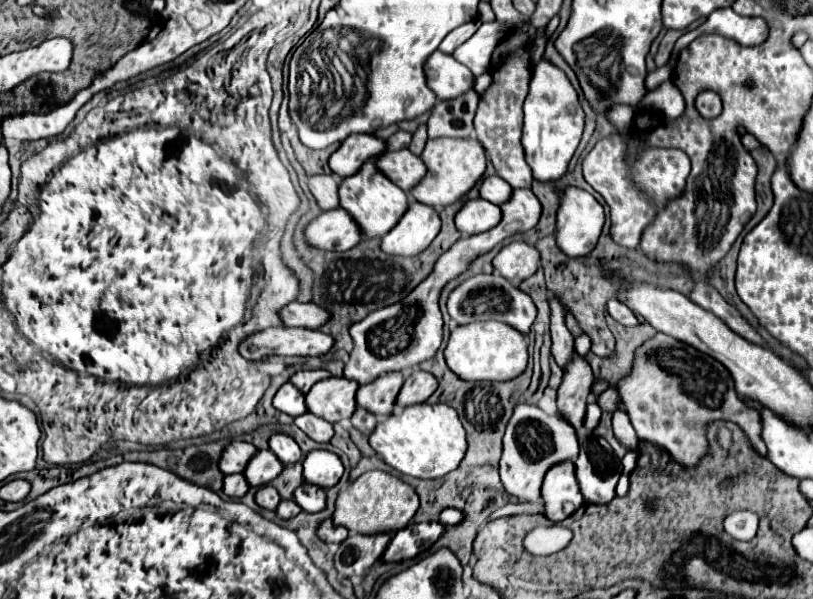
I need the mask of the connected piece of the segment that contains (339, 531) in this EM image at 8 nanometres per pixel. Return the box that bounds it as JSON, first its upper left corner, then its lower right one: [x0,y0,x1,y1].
[317,518,349,544]

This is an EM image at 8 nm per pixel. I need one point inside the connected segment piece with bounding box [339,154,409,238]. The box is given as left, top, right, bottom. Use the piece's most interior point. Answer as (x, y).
(376, 204)

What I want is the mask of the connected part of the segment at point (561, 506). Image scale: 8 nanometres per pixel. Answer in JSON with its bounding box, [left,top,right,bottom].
[541,462,583,522]

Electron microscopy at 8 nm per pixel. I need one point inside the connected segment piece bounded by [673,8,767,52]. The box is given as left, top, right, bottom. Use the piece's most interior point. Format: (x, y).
(748, 31)

